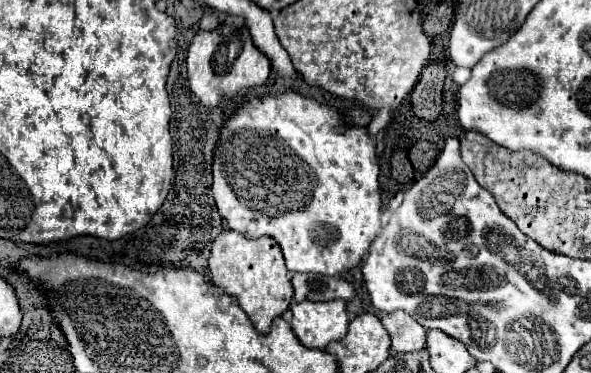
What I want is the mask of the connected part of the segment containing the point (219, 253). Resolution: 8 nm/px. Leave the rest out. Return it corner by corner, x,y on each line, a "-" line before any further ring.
223,231
213,243
209,271
213,283
239,301
239,307
249,315
253,327
263,335
269,333
271,321
289,309
293,287
287,275
285,259
279,251
279,245
267,237
247,239
235,231

